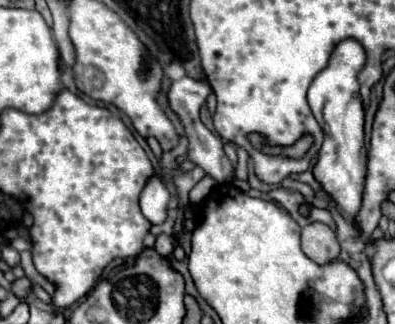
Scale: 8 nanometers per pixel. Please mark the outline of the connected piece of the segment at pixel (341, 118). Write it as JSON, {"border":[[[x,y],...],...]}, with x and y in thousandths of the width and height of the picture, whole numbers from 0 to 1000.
{"border":[[[868,123],[838,167],[833,198],[797,235],[777,284],[777,315],[808,389],[818,395],[823,438],[808,463],[803,506],[792,512],[792,543],[828,593],[828,605],[863,642],[889,685],[899,685],[914,617],[924,593],[929,549],[929,457],[919,414],[919,321],[909,296],[904,235],[929,191],[924,148],[904,123]]]}

